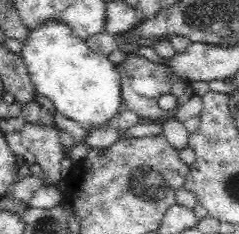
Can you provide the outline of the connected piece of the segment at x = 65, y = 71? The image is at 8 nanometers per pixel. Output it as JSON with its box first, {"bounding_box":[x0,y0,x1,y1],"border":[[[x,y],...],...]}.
{"bounding_box":[21,20,123,128],"border":[[[47,20],[37,28],[30,29],[27,41],[22,48],[21,58],[27,66],[35,91],[48,97],[56,111],[72,121],[90,125],[92,128],[107,127],[123,111],[121,77],[116,64],[105,55],[92,51],[85,40],[72,35],[70,28],[59,20]]]}

